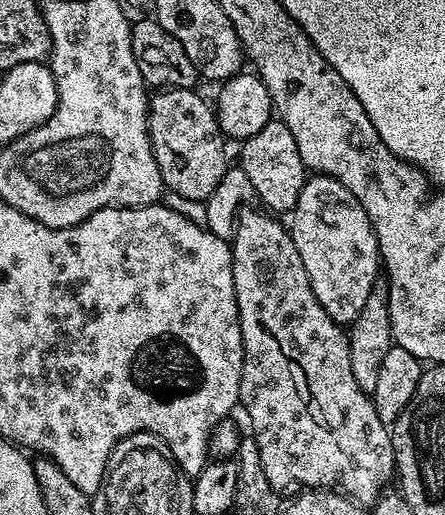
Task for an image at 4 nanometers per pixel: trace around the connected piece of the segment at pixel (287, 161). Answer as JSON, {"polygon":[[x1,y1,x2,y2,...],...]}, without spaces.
{"polygon":[[272,118,253,137,242,140,243,160,241,166,245,177,249,177,249,185,254,198,260,199,262,206,268,212,291,213,301,196,303,184,309,178,309,172,301,161,301,153,297,153,297,141,293,141,293,133,289,133,289,125,285,125,279,118]]}

